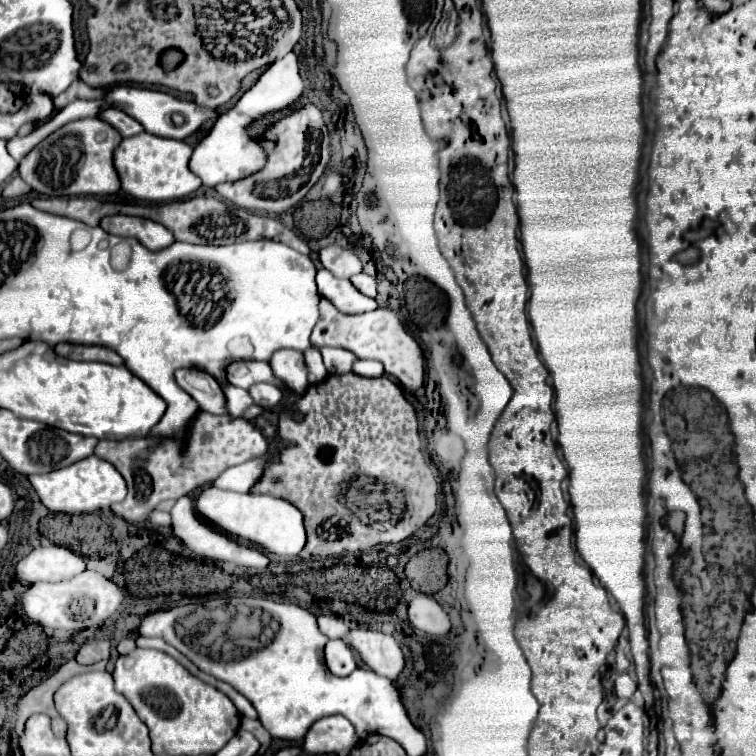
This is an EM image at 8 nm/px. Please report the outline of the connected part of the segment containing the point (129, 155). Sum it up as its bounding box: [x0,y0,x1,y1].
[114,133,202,201]

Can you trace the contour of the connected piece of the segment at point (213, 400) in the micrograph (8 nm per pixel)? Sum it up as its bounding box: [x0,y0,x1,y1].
[176,367,228,415]

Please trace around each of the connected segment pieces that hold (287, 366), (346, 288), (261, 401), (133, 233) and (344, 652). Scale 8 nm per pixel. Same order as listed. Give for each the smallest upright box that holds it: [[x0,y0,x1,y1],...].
[[270,349,308,393],[316,269,378,315],[248,383,280,409],[100,215,174,251],[324,639,356,675]]

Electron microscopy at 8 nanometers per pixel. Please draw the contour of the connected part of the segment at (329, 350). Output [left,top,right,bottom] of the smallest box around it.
[320,347,356,373]

